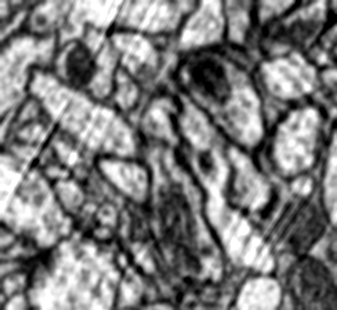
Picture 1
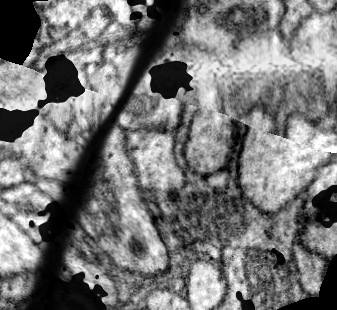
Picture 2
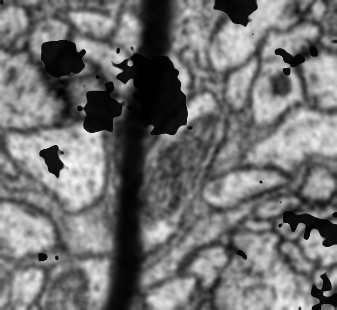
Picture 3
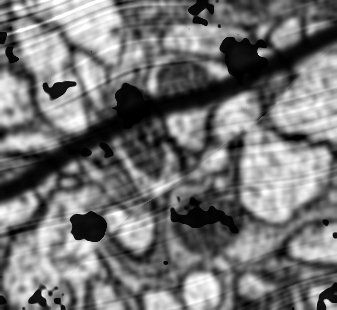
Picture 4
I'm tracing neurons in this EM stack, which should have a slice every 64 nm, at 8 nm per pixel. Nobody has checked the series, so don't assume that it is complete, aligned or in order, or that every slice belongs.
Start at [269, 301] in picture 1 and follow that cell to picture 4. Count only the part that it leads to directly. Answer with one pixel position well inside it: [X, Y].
[201, 291]

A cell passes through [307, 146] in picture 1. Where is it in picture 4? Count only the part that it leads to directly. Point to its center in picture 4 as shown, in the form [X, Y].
[240, 119]

